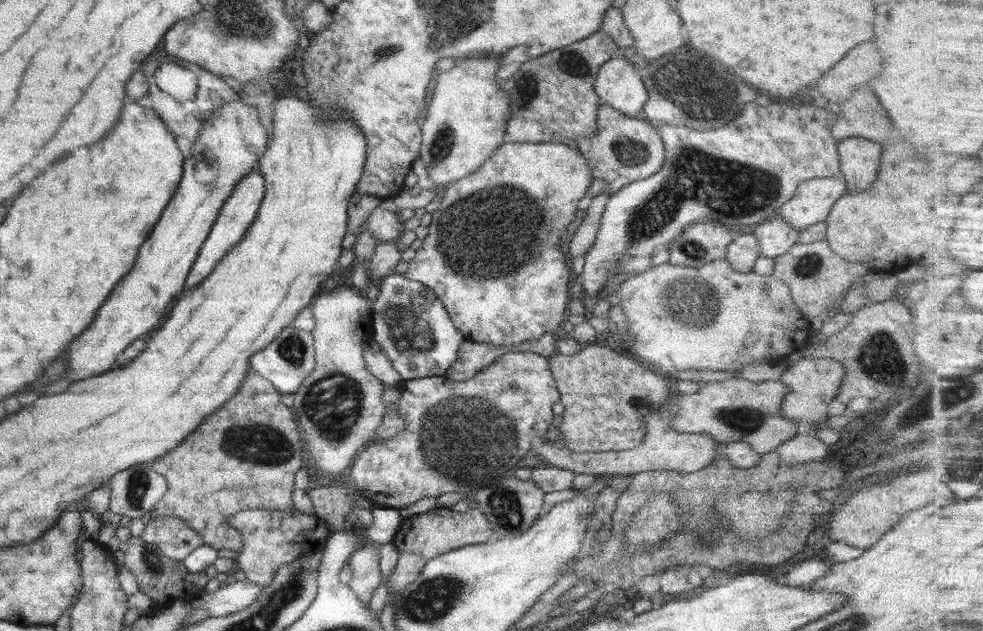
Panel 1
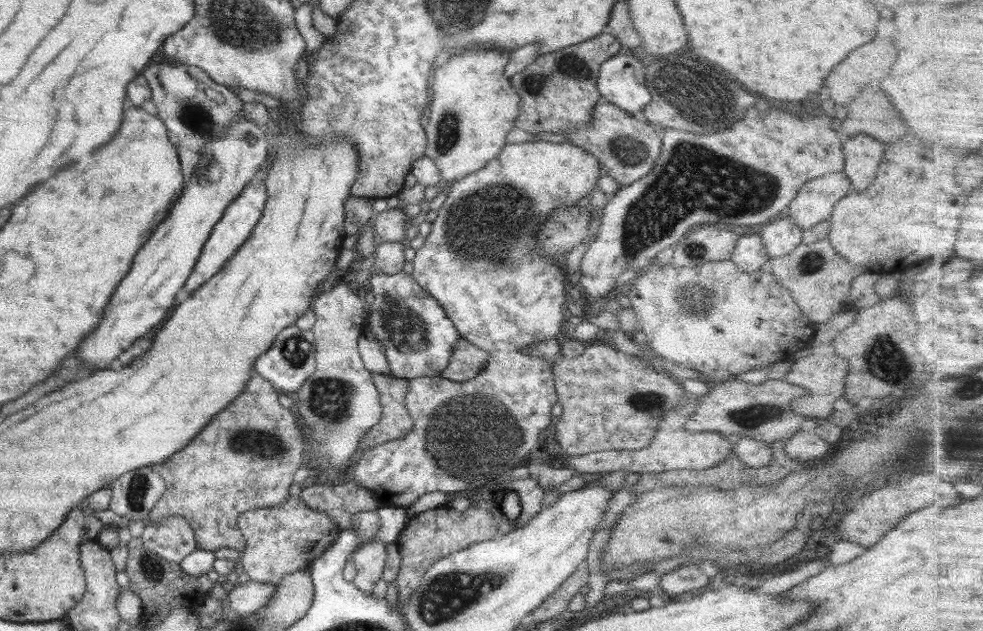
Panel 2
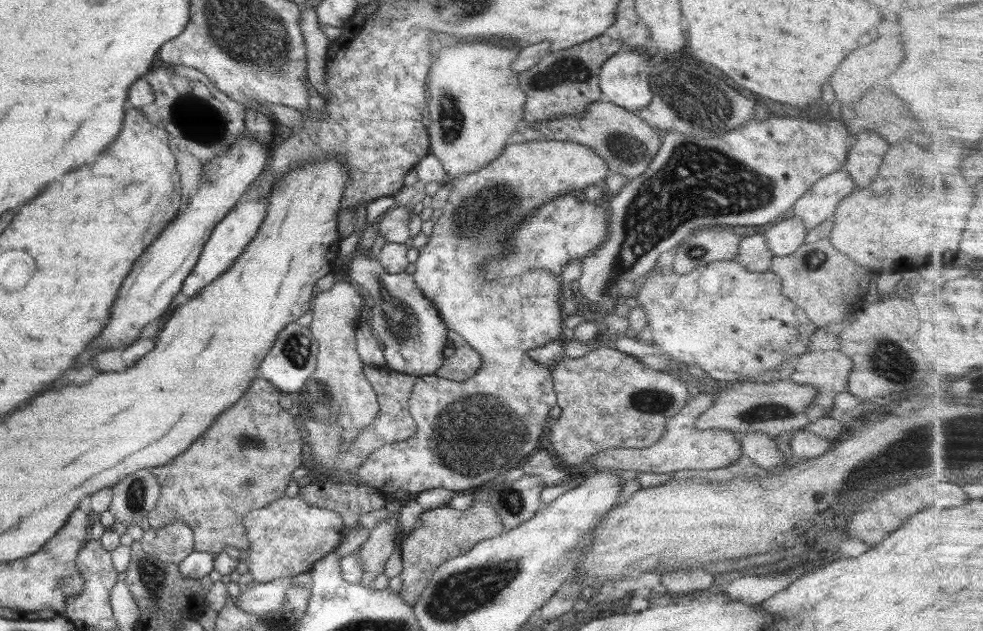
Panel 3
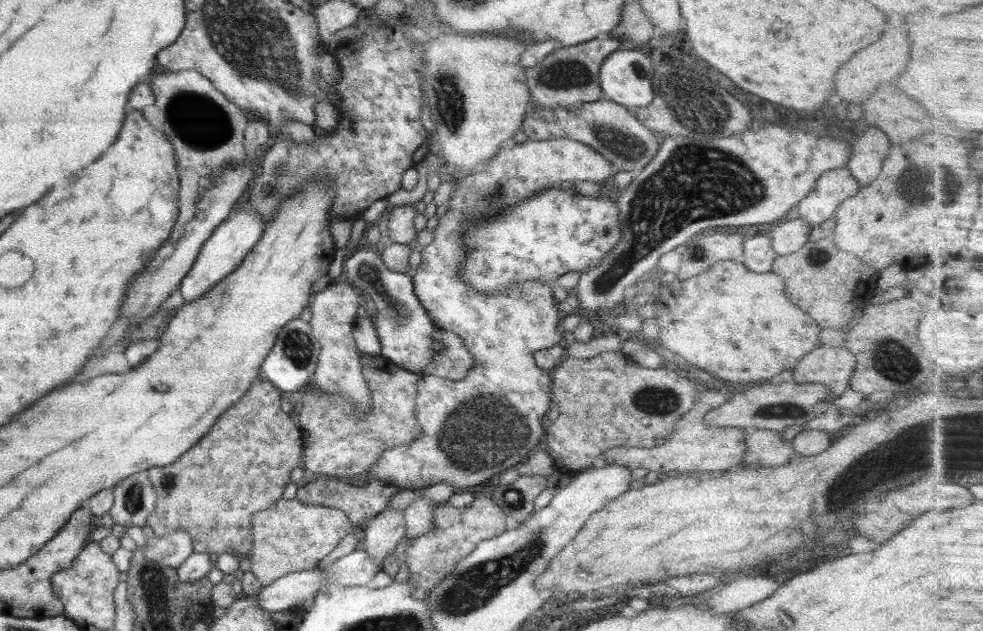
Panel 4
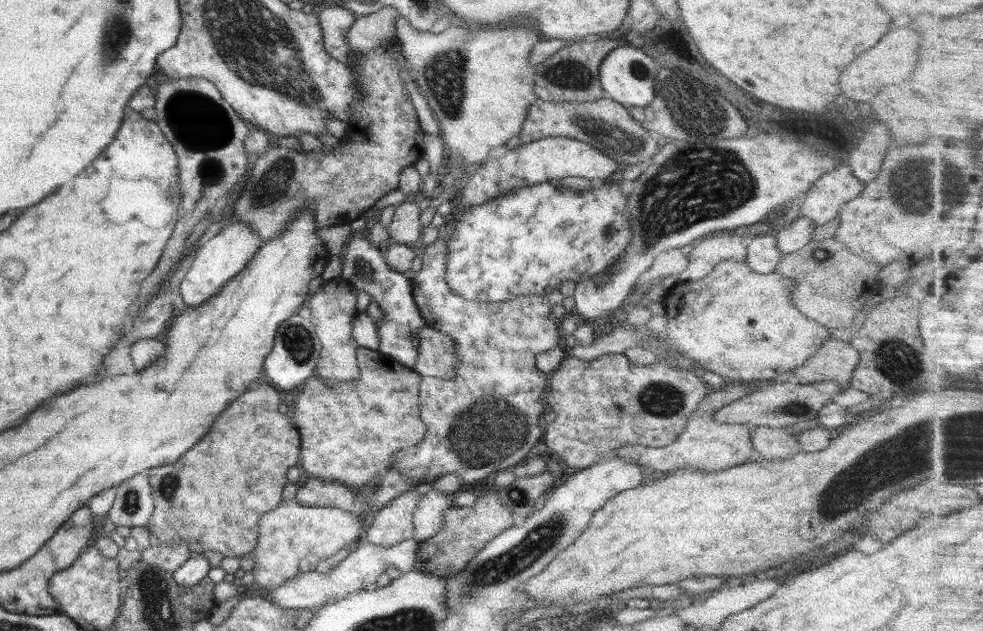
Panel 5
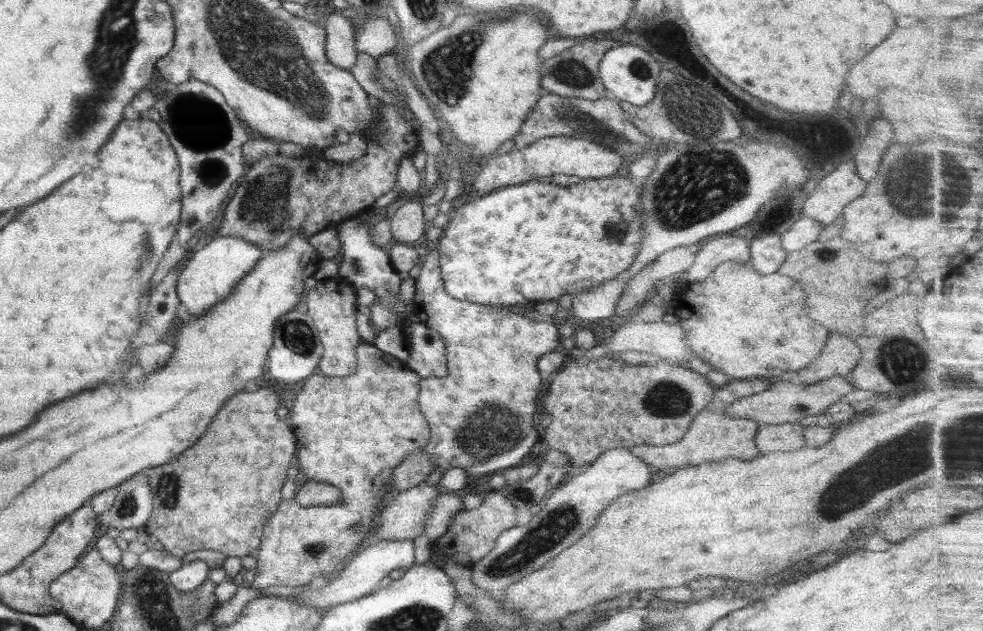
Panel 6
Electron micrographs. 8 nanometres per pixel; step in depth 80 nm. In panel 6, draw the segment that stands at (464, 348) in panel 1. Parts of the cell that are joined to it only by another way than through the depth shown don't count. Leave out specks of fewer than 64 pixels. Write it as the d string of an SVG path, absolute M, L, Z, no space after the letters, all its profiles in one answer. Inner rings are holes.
M404 319L401 326L410 351L407 368L418 373L422 379L441 379L448 375L446 345L438 332L420 322L413 323L411 319Z

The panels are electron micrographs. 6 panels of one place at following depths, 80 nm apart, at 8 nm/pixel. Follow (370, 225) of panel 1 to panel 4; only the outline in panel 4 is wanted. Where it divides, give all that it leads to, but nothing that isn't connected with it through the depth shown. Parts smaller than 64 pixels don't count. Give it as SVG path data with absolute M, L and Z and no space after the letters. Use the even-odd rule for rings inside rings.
M398 205L392 207L388 218L388 236L394 243L412 245L417 238L414 219L417 212L414 205Z

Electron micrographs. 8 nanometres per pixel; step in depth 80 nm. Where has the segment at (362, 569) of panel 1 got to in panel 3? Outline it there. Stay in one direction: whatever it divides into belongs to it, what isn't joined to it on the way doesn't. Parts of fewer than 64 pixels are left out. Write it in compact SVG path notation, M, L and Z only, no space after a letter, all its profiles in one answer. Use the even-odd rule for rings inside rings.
M387 517L378 521L370 530L369 537L357 550L361 558L364 574L360 583L367 587L374 586L374 579L385 571L386 561L397 548L397 520Z

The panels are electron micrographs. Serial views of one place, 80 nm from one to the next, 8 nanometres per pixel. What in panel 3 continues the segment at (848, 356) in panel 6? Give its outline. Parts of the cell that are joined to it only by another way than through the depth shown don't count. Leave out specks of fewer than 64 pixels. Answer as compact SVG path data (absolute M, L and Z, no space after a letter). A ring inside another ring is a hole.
M839 350L808 352L798 358L789 376L796 384L812 385L819 392L809 408L833 408L837 394L849 390L852 360Z

